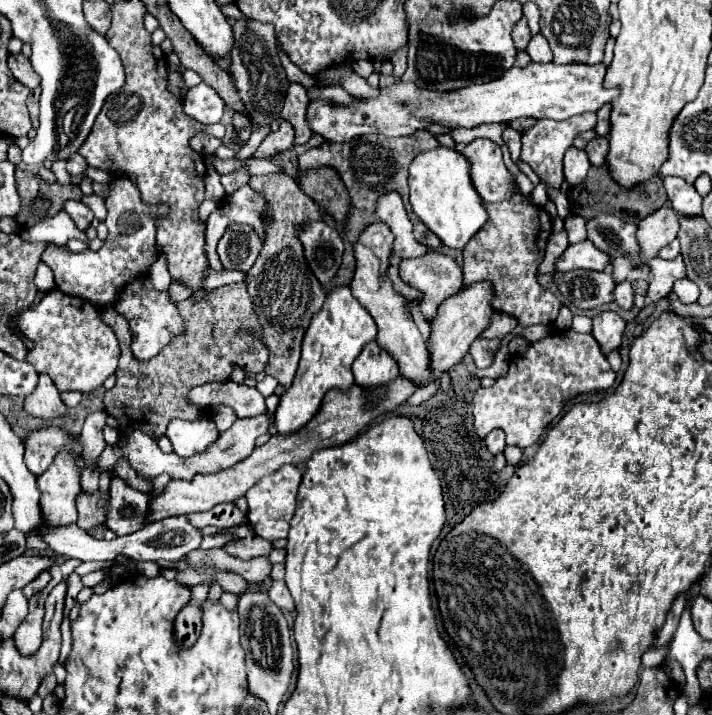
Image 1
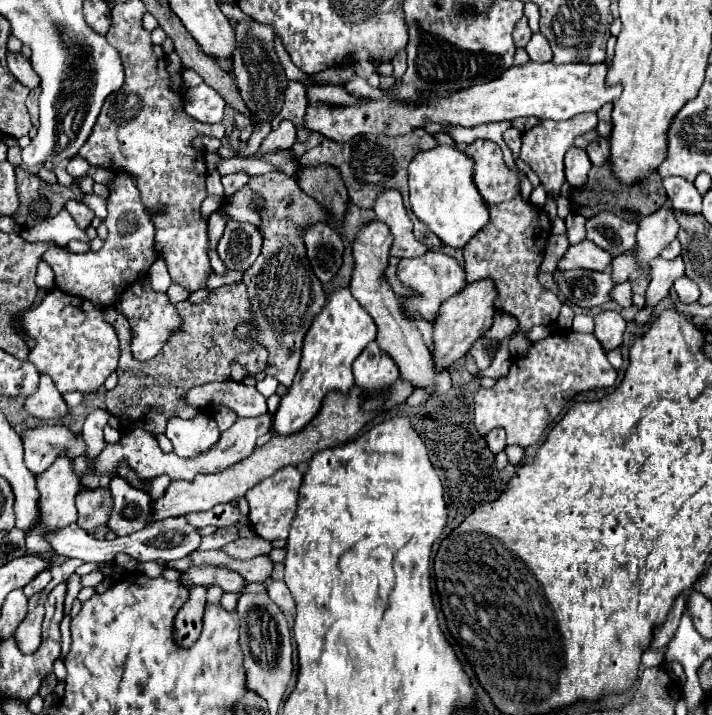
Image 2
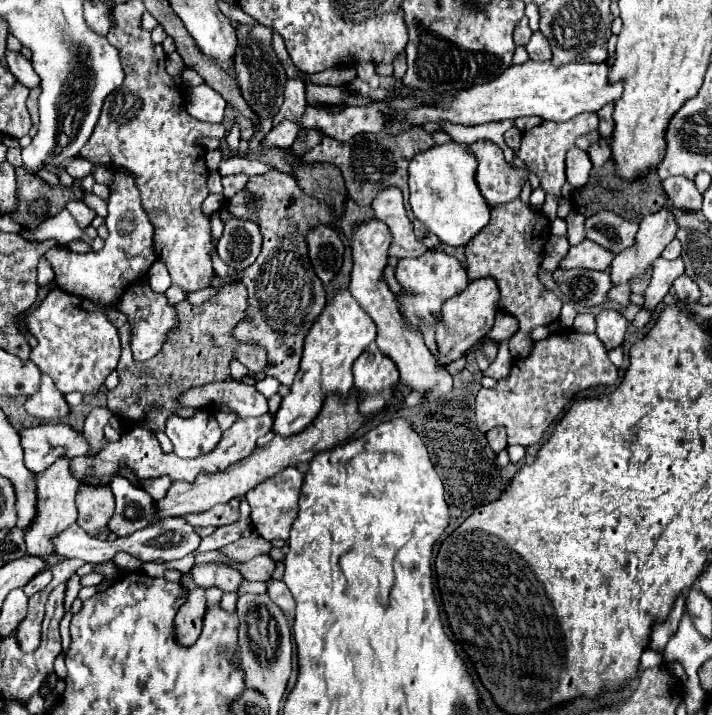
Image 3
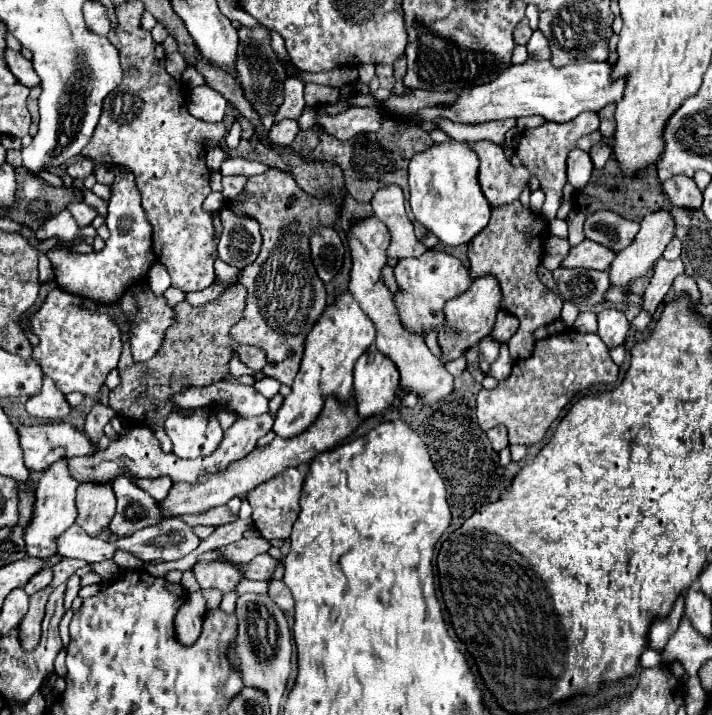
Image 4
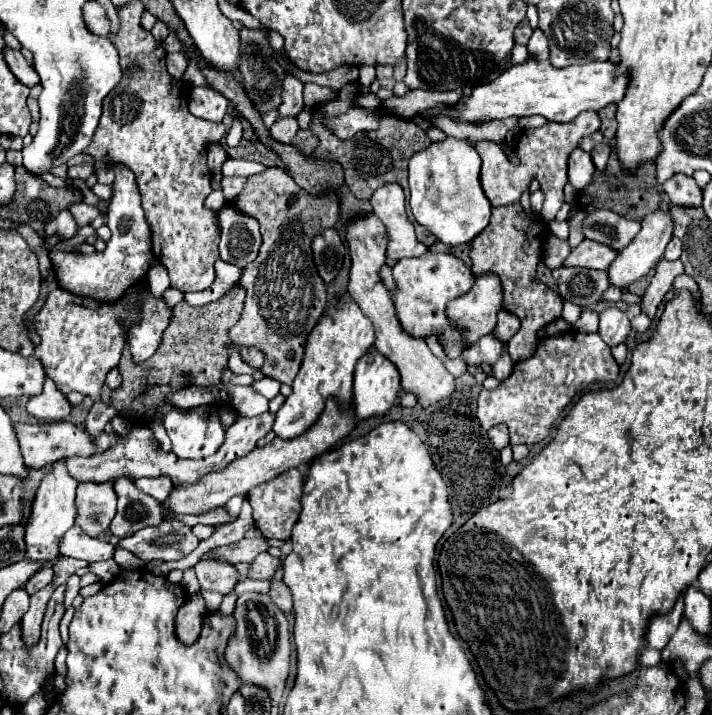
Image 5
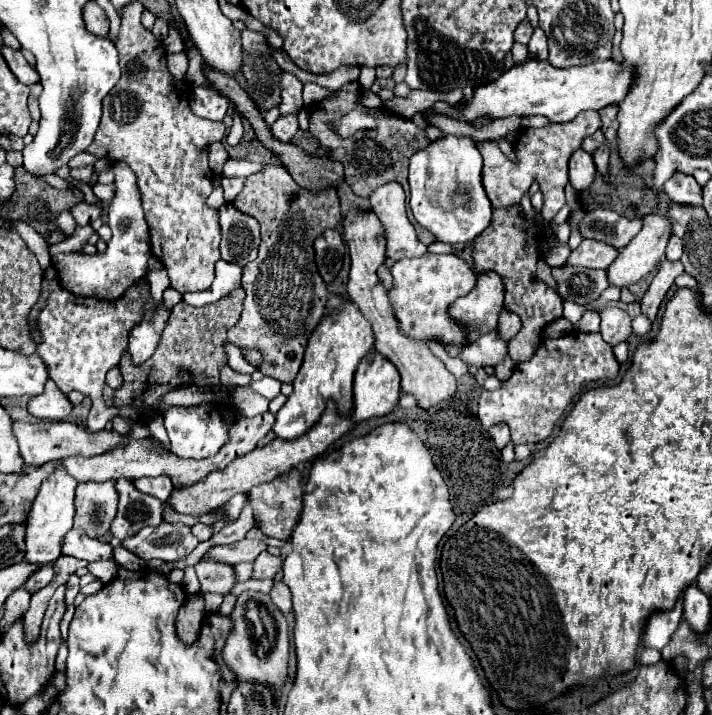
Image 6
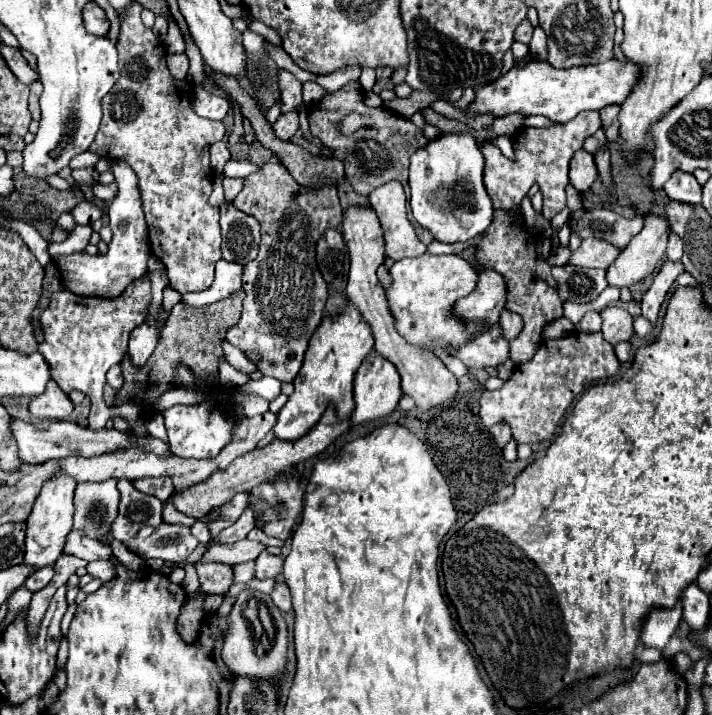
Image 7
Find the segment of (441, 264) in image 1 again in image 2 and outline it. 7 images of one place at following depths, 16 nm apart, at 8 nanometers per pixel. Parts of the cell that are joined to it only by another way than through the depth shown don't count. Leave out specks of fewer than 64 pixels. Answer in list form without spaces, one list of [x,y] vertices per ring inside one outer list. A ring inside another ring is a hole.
[[[428,250],[428,252],[426,252],[424,256],[420,256],[420,258],[402,260],[402,262],[398,264],[398,278],[400,278],[406,286],[410,286],[410,288],[414,288],[414,290],[418,292],[416,298],[406,298],[406,300],[404,300],[404,306],[406,306],[408,316],[412,318],[412,314],[414,314],[414,310],[416,310],[416,312],[420,312],[420,314],[424,316],[426,322],[432,322],[432,320],[438,316],[438,308],[440,308],[440,304],[442,304],[444,300],[448,300],[450,296],[462,292],[464,286],[466,286],[462,266],[460,266],[454,258],[450,258],[450,256],[442,254],[442,252],[432,252],[432,250]]]

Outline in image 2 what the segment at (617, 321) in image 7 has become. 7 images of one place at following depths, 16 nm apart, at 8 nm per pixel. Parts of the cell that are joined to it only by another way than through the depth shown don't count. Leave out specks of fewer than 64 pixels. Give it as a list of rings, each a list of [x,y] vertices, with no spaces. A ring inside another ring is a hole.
[[[604,310],[594,316],[594,332],[592,334],[596,338],[600,338],[600,344],[606,354],[622,344],[624,330],[626,330],[626,320],[618,312]]]

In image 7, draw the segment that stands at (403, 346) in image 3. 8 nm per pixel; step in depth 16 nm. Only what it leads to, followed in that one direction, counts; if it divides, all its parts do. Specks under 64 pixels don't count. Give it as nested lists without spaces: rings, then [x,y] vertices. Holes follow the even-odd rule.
[[[360,206],[350,208],[344,214],[342,232],[344,232],[346,246],[350,250],[350,274],[348,274],[348,286],[346,286],[348,298],[362,312],[362,316],[370,322],[372,334],[376,340],[374,350],[380,352],[386,360],[390,360],[398,368],[402,376],[402,392],[412,396],[420,410],[430,410],[432,406],[438,406],[440,402],[454,398],[458,392],[458,382],[454,374],[444,366],[444,362],[436,358],[428,348],[410,344],[396,330],[396,322],[388,306],[386,290],[380,286],[376,278],[376,270],[384,262],[386,256],[384,256],[384,232],[372,208],[360,208]]]

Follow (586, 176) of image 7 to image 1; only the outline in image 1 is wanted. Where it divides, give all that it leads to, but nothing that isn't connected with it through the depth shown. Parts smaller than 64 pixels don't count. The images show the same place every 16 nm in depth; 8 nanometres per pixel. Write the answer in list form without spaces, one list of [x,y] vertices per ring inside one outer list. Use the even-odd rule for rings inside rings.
[[[568,148],[564,154],[564,180],[568,184],[578,184],[580,180],[584,180],[584,176],[590,170],[590,162],[584,150],[578,148]]]

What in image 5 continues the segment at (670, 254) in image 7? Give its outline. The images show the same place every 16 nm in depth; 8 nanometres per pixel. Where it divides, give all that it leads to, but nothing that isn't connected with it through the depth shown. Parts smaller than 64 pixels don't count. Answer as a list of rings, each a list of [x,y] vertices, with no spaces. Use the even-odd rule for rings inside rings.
[[[674,236],[674,238],[670,240],[670,244],[666,246],[664,258],[666,258],[666,260],[678,260],[680,254],[682,254],[682,244],[680,244],[680,240]]]

